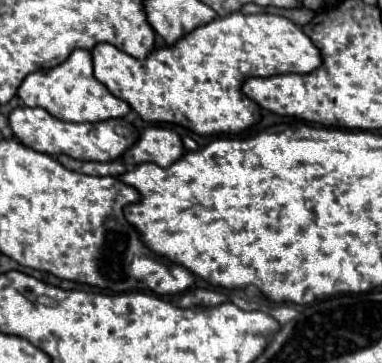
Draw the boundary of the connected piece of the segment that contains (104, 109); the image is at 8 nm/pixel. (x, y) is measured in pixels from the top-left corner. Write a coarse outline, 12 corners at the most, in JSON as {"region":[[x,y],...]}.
{"region":[[75,49],[27,75],[17,95],[61,121],[99,123],[131,107]]}

